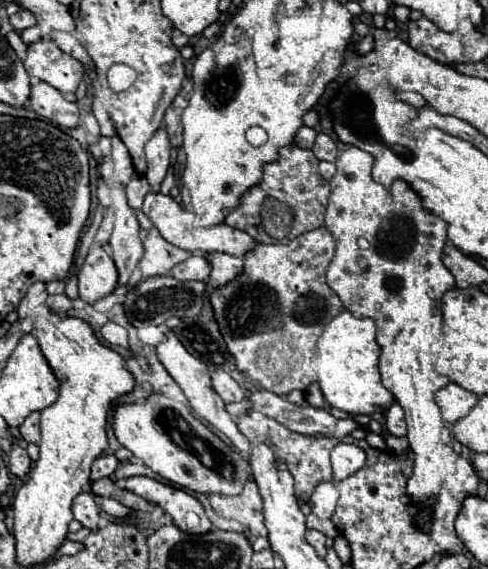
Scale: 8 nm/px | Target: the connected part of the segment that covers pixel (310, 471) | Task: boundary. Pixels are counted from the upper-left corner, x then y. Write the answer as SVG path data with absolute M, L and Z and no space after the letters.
M275 423L269 429L267 443L273 449L275 461L283 463L285 469L293 475L293 479L295 479L295 495L297 495L298 499L307 502L315 489L315 485L319 481L331 479L331 475L329 475L331 473L331 467L329 467L329 449L331 449L331 445L337 443L335 439L329 439L329 437L305 437L305 435L289 433L283 425Z

